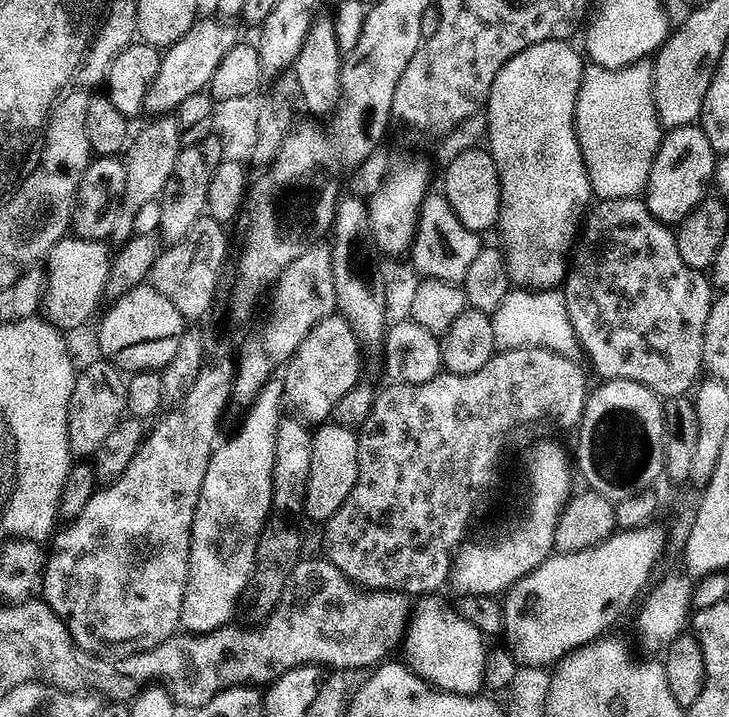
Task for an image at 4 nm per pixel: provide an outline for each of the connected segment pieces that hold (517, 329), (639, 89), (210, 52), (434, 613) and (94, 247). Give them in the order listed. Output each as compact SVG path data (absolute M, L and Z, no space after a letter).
M512 290L502 302L501 308L491 317L497 351L546 349L562 357L581 357L582 349L564 305L563 291Z
M589 67L584 73L584 85L576 103L576 136L586 162L593 193L600 200L630 200L649 187L650 174L656 163L656 153L662 143L662 125L656 118L656 99L652 96L653 77L628 76L627 71L612 72L609 68Z
M206 16L197 19L186 38L163 53L158 78L146 98L147 111L152 112L155 109L156 114L160 116L177 113L180 106L211 87L212 80L227 54L242 40L233 23L222 22Z
M424 598L415 605L411 621L408 625L408 635L402 644L403 651L408 651L406 657L416 675L431 682L442 692L453 692L456 696L479 697L480 692L488 680L488 664L490 661L490 648L487 648L486 637L470 622L460 617L459 611L447 612L440 604L435 604L435 599Z
M69 238L58 242L46 257L48 291L44 293L43 311L47 319L61 330L80 328L96 312L100 299L105 299L112 280L114 252L99 240Z

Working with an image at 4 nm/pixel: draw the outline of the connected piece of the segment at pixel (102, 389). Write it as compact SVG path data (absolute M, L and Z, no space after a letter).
M111 362L99 363L90 365L85 376L83 373L78 384L79 400L70 417L68 437L72 443L73 457L76 458L95 457L106 438L110 438L110 434L114 434L116 427L129 415L129 377Z

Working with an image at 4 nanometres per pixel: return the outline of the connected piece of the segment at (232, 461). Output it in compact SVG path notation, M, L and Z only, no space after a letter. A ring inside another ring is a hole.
M276 382L268 384L252 408L243 413L244 425L237 430L236 436L230 437L228 441L225 439L212 454L192 527L190 574L180 619L180 627L185 633L209 636L212 632L224 630L235 618L236 607L241 607L244 593L251 584L258 558L258 546L273 515L271 512L274 512L275 451L278 447L278 430L282 419L280 400L282 402L281 385Z

